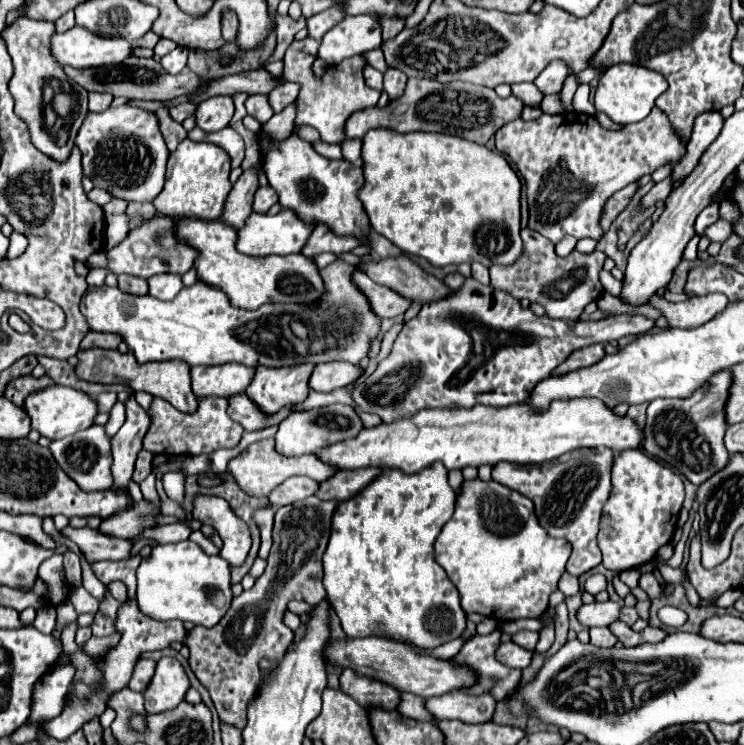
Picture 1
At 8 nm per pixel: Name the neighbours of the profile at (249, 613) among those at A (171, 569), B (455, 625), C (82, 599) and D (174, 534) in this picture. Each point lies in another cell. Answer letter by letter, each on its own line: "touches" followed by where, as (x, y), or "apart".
A: touches (219, 619)
B: touches (325, 551)
C: apart
D: apart

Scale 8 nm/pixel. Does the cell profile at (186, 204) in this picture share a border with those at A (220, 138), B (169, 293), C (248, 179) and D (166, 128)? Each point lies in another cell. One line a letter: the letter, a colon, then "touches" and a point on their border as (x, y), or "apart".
A: touches (213, 144)
B: apart
C: touches (225, 201)
D: touches (177, 145)

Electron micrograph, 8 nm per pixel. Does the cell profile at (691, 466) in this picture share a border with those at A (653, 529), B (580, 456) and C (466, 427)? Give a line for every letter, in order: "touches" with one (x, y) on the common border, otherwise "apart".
A: touches (662, 462)
B: apart
C: touches (643, 437)

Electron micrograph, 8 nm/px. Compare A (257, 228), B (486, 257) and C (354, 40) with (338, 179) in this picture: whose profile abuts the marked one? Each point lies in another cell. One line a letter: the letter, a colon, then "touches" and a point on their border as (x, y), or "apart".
A: touches (298, 216)
B: touches (360, 200)
C: apart

